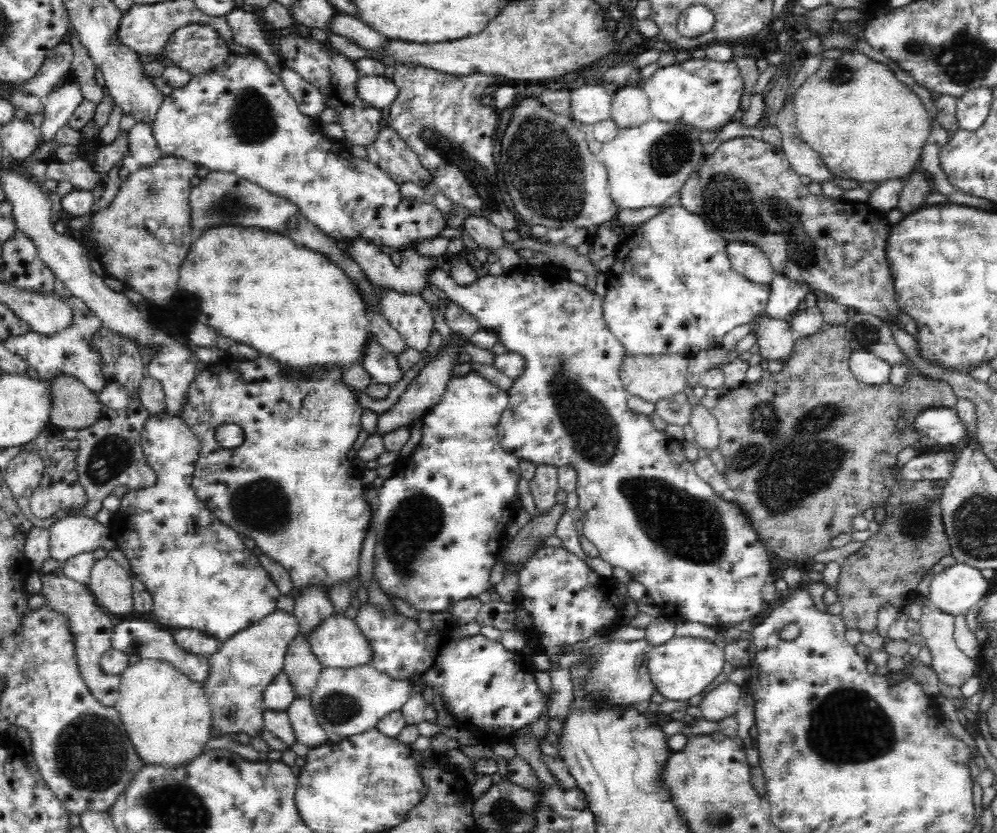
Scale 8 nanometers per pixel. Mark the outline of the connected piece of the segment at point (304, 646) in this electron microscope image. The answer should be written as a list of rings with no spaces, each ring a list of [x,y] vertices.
[[[300,633],[290,642],[283,663],[296,697],[310,699],[316,678],[322,670],[321,662],[312,653],[311,645]]]

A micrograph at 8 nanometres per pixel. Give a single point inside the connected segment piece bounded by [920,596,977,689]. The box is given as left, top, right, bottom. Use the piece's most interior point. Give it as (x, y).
(953, 668)

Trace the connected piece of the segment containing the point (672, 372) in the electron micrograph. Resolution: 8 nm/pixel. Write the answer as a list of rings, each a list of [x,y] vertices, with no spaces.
[[[626,354],[622,361],[620,378],[622,386],[625,387],[629,395],[638,396],[656,404],[659,400],[673,397],[679,392],[683,392],[687,387],[686,376],[688,376],[688,358],[683,355],[628,355]]]

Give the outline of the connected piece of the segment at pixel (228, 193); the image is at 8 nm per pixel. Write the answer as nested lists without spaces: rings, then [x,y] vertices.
[[[211,172],[204,178],[199,186],[192,187],[190,194],[191,229],[200,233],[214,226],[254,226],[258,229],[270,230],[272,233],[280,233],[293,240],[296,244],[305,246],[310,250],[317,250],[325,254],[334,264],[337,264],[353,283],[362,285],[363,298],[371,294],[371,288],[367,284],[367,277],[364,271],[344,253],[333,237],[326,237],[322,231],[310,223],[298,211],[289,199],[280,195],[271,194],[263,190],[254,182],[239,178],[233,173]]]

